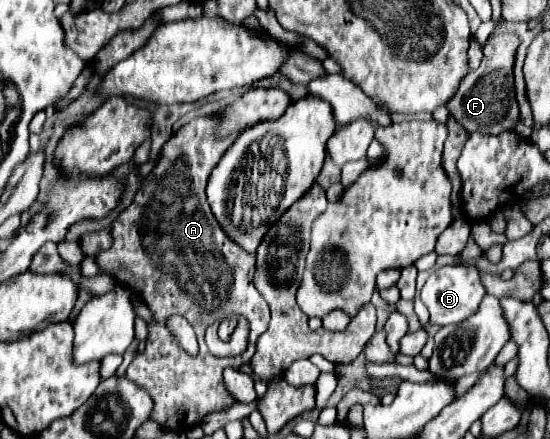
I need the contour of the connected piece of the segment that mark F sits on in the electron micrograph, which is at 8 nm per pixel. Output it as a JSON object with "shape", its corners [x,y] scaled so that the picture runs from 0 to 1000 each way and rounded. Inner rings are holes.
{"shape":[[[895,77],[880,105],[880,132],[869,159],[851,164],[844,187],[836,187],[829,214],[811,232],[815,255],[844,287],[851,301],[909,305],[931,296],[942,278],[942,232],[935,219],[935,123],[945,87],[935,77]]]}

